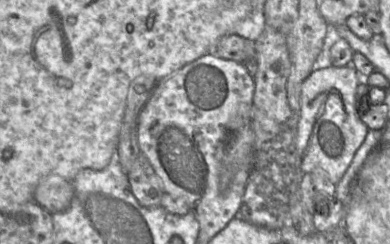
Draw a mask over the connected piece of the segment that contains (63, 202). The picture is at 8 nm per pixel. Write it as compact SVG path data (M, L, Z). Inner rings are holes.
M50 174L38 183L34 192L34 201L52 214L69 208L74 195L72 182Z

